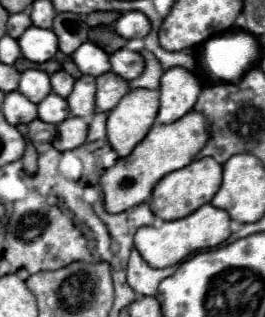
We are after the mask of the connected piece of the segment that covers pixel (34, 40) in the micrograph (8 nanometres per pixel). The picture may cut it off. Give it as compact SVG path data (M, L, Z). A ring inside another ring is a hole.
M30 26L20 38L18 38L22 56L30 62L46 62L54 58L58 52L58 38L52 30Z

